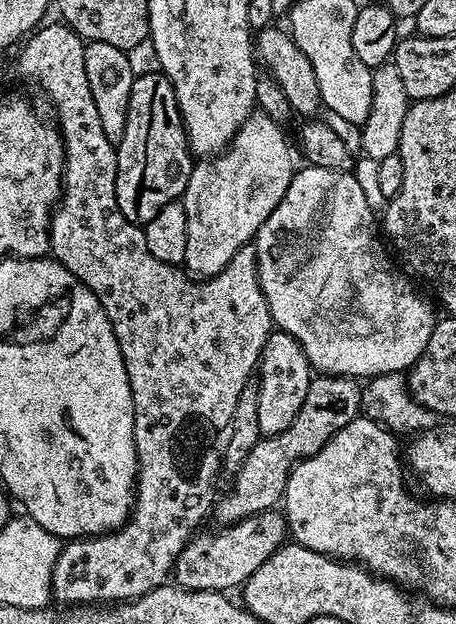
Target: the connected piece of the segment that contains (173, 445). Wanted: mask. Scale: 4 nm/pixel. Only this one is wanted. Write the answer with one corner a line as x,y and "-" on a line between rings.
49,21
41,25
23,43
24,51
20,54
18,66
20,74
28,82
41,86
48,93
52,106
56,109
55,121
61,138
64,140
64,193
52,212
52,245
50,247
51,257
69,270
86,288
94,292
94,296
102,304
110,324
114,328
114,336
118,340
118,348
122,352
122,360
126,364
126,376
130,380
130,392
134,400
134,444
136,445
136,505
132,513
128,515
128,521
119,530
111,534
98,534
85,536
75,540
68,540
61,545
60,555
57,556
57,564
53,568
52,593
55,601
65,607
70,606
96,606
97,604
123,604
132,601
134,598
141,598
146,592
165,585
173,573
178,556
184,551
187,542
191,542
194,535
201,529
200,521
209,517
214,506
212,485
216,482
216,473
222,470
222,459
225,449
225,435
229,433
232,425
232,417
238,405
238,398
242,390
253,377
254,371
260,365
260,353
266,344
266,340
274,333
274,323
270,316
270,308
266,296
260,287
258,278
258,264
256,263
256,247
249,244
234,252
230,264
222,268
213,278
197,280
189,275
187,269
179,265
158,260
146,248
146,236
143,229
136,223
126,220
118,208
118,196
116,195
116,146
102,132
102,120
98,120
98,107
94,105
94,95
90,93
90,80
86,80
86,45
85,39
81,38
71,26
63,21

